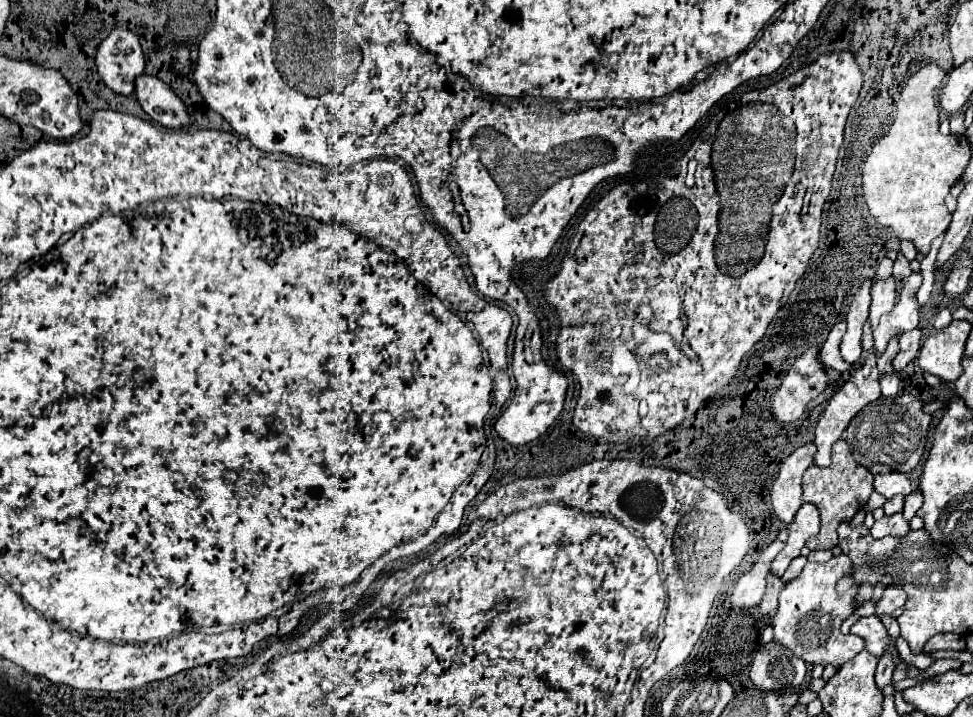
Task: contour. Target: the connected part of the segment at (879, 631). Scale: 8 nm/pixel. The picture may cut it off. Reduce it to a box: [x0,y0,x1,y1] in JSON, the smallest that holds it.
[851,615,901,663]

